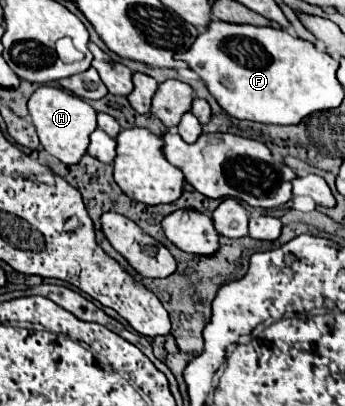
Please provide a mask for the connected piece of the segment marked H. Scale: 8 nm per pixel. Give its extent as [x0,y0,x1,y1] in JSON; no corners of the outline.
[29,85,97,165]

